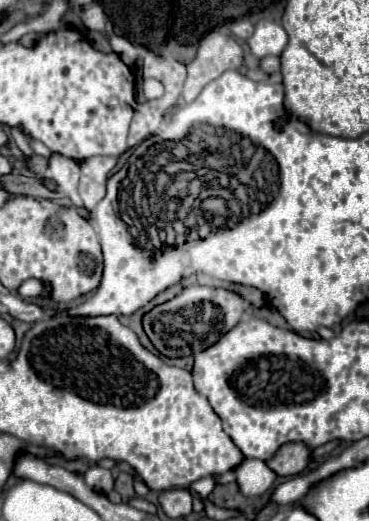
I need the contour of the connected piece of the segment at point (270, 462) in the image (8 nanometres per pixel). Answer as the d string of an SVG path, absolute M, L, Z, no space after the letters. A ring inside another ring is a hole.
M283 443L275 451L271 459L267 459L267 467L279 477L293 477L303 473L313 461L313 449L305 443Z

